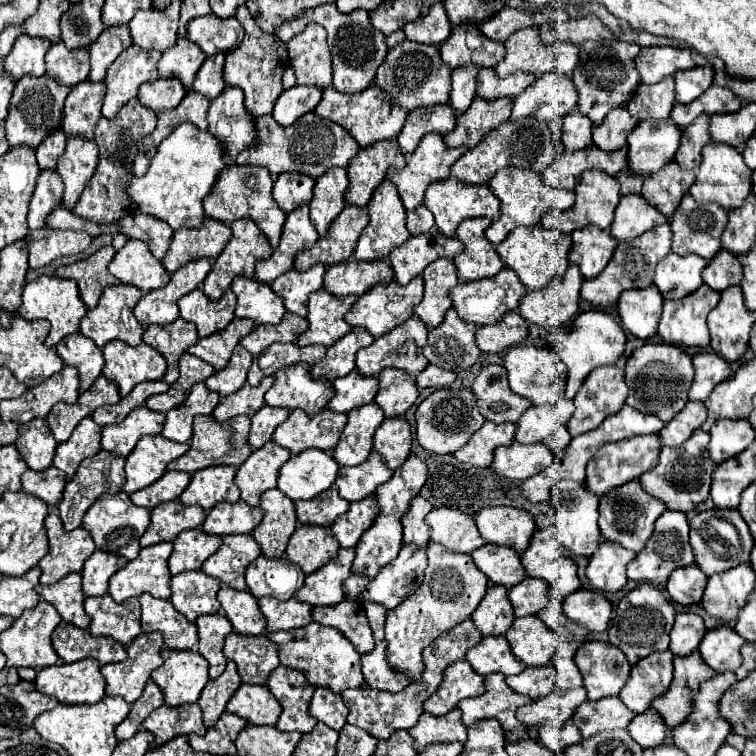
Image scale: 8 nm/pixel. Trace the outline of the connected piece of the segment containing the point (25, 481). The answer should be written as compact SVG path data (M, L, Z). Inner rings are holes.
M48 467L44 471L32 471L32 469L28 469L22 475L22 489L26 493L36 495L42 501L46 501L52 509L62 499L62 491L64 491L66 483L68 483L66 475L60 469L56 469L56 467Z

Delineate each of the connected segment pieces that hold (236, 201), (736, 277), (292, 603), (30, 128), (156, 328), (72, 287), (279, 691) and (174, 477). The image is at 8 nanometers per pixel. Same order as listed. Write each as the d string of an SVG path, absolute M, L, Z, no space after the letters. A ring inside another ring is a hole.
M230 165L230 167L226 167L226 169L222 169L218 173L218 179L216 179L210 195L204 197L202 205L204 205L204 211L206 211L208 217L214 217L214 219L218 219L218 221L222 221L226 225L236 221L236 219L250 217L260 227L260 231L264 231L270 245L276 247L278 241L280 241L280 233L282 233L286 213L276 205L270 191L272 191L272 177L270 177L270 173L266 169L252 167L252 165ZM248 175L254 175L256 180L252 176L248 177ZM244 179L246 185L244 185ZM255 188L256 191L252 191Z
M720 249L710 263L704 267L702 271L702 281L716 289L716 291L724 291L732 285L740 285L742 281L742 265L738 261L736 255L732 255L730 251Z
M274 597L258 599L262 615L268 619L266 633L274 633L278 629L298 629L310 625L312 621L312 605L302 603L298 599L278 601Z
M24 75L22 79L18 79L12 101L10 101L10 111L6 117L6 139L8 139L10 147L22 145L22 143L26 143L30 147L38 147L46 135L50 135L54 129L58 129L60 121L62 121L62 105L64 105L68 91L70 89L66 85L56 83L48 75L42 75L42 77Z
M176 319L176 321L172 321L172 323L168 323L168 325L152 325L150 327L150 331L146 331L144 335L144 339L148 339L148 333L152 333L152 343L150 345L154 345L156 347L156 341L154 341L154 335L156 333L160 333L160 331L168 331L170 333L170 347L168 347L168 351L164 351L164 359L168 361L168 371L166 371L166 375L164 375L164 381L168 383L168 385L174 385L174 381L178 379L178 359L180 359L180 355L190 347L190 345L194 345L196 341L198 341L198 333L196 333L196 327L192 325L192 323L188 323L188 321L184 321L184 319Z
M40 275L36 281L26 283L22 291L22 305L18 307L18 315L24 319L48 319L52 323L52 331L46 337L46 347L56 347L62 337L78 333L80 319L86 315L86 311L86 305L82 305L82 299L78 297L76 283L50 275Z
M280 665L270 673L266 685L282 705L282 715L276 723L276 729L298 733L308 733L310 729L314 729L316 719L308 713L308 703L314 687L308 685L302 673Z
M166 471L158 483L152 483L150 487L144 487L136 493L130 495L130 501L134 505L146 507L146 509L154 509L160 503L166 501L174 501L182 495L182 491L188 487L190 483L190 475L182 473L182 471Z

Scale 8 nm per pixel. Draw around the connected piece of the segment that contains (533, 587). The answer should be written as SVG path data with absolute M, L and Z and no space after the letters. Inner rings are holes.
M526 577L518 585L514 585L508 591L508 599L514 607L514 615L516 617L536 615L546 603L546 593L548 593L548 585L542 579Z

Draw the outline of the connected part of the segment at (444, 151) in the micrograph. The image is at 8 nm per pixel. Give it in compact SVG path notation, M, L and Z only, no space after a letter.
M428 133L426 137L420 139L420 143L418 143L418 147L414 149L410 161L408 161L402 169L390 167L390 169L386 171L386 177L398 187L398 193L400 193L400 197L402 197L404 207L406 207L406 209L414 209L414 207L422 205L426 187L428 187L430 183L434 183L434 181L448 179L448 177L450 177L450 167L452 167L452 163L458 161L466 151L468 151L468 147L454 147L454 149L450 149L450 147L444 143L444 139L442 139L440 133Z

